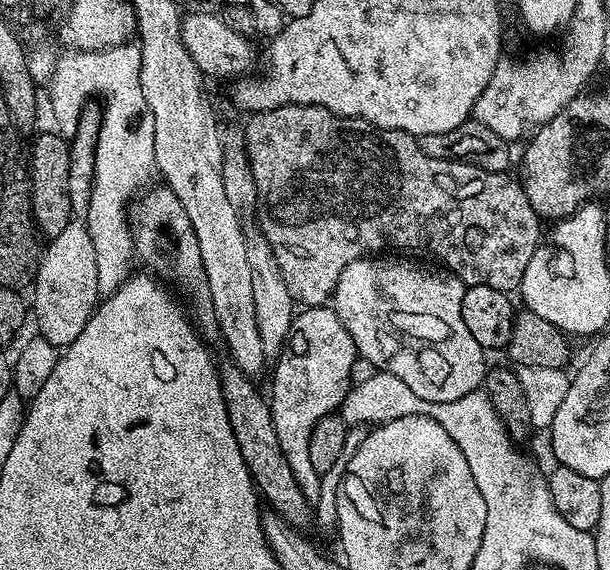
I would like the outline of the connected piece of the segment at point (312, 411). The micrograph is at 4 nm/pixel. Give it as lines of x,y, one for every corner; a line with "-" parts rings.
332,306
305,307
302,312
294,318
289,338
275,360
271,406
283,457
287,457
299,489
306,498
315,501
319,497
321,473
311,465
312,431
321,418
334,414
347,397
354,384
353,367
359,356
351,333

